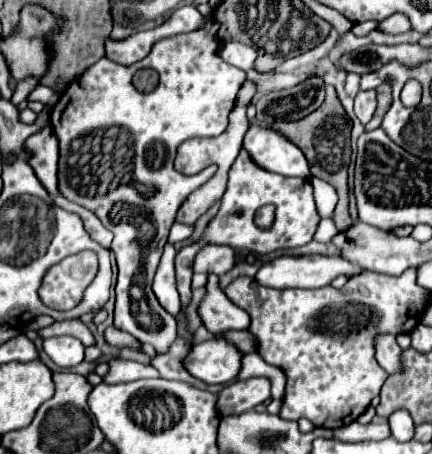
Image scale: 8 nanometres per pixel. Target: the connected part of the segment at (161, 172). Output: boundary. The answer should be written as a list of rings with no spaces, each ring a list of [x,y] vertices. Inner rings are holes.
[[[209,17],[209,23],[191,35],[175,35],[159,41],[151,53],[129,67],[117,65],[109,59],[101,59],[91,65],[81,77],[77,77],[51,113],[51,127],[59,139],[61,159],[59,159],[59,187],[61,195],[77,205],[91,209],[103,225],[113,231],[111,251],[117,257],[117,301],[115,301],[115,327],[129,331],[141,343],[149,343],[157,353],[167,353],[177,339],[177,321],[169,315],[151,291],[151,275],[155,275],[157,263],[161,259],[163,247],[167,243],[169,229],[183,201],[205,185],[217,171],[217,165],[209,165],[197,175],[183,175],[173,167],[177,149],[183,141],[193,137],[217,137],[227,129],[227,117],[233,109],[235,95],[245,81],[245,71],[225,63],[217,55],[217,23]],[[139,69],[155,69],[159,73],[159,85],[151,93],[139,93],[131,85],[131,77]],[[121,205],[133,205],[137,209],[117,209]],[[137,215],[149,215],[153,223],[153,235],[147,239],[137,227]]]

